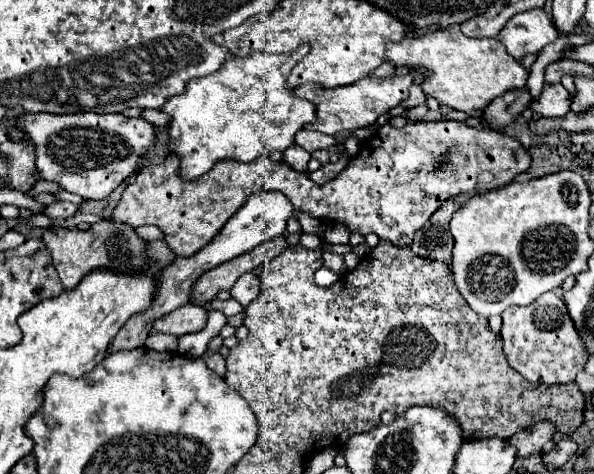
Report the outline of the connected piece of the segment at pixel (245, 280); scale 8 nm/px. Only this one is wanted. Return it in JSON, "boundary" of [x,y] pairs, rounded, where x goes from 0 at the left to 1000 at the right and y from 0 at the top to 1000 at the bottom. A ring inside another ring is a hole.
{"boundary":[[[428,574],[407,578],[404,591],[397,591],[397,599],[387,608],[387,620],[394,633],[401,633],[411,650],[434,624],[438,616],[438,586]]]}

